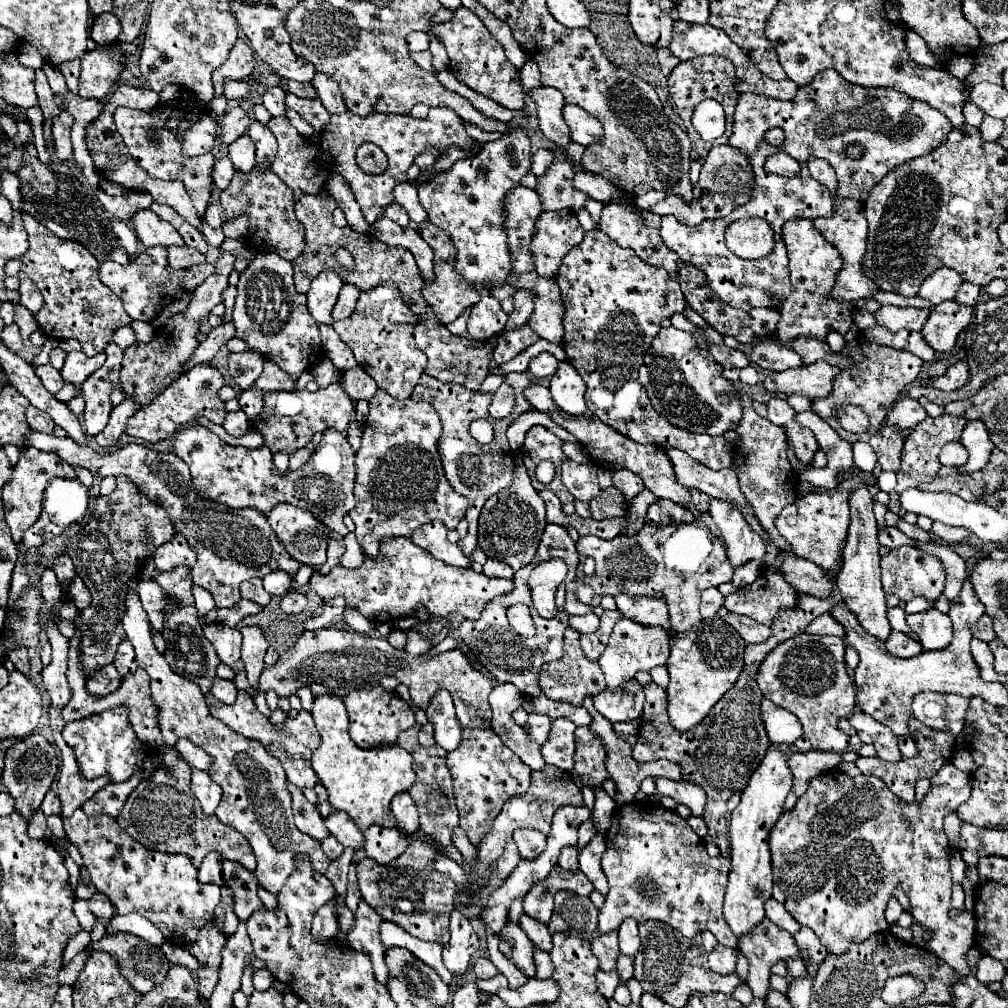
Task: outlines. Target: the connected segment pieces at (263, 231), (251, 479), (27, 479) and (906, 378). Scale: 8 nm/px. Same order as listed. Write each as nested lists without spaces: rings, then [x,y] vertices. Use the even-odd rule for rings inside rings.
[[[254,166],[250,172],[236,170],[230,186],[220,194],[222,222],[236,218],[238,214],[248,216],[248,234],[244,238],[256,252],[276,252],[286,260],[292,260],[304,250],[304,226],[296,220],[292,190],[272,172]]]
[[[188,426],[180,430],[174,438],[174,454],[188,464],[194,488],[210,500],[216,500],[230,508],[252,506],[256,510],[262,510],[264,514],[268,514],[272,506],[288,502],[302,510],[310,510],[332,532],[348,534],[348,528],[342,524],[342,518],[356,506],[352,494],[356,478],[356,452],[348,444],[346,436],[336,430],[324,432],[322,442],[318,444],[306,466],[296,472],[288,470],[286,474],[274,474],[272,454],[270,450],[266,450],[266,446],[252,450],[242,446],[228,446],[204,426]]]
[[[26,448],[20,454],[18,464],[14,466],[14,474],[10,484],[4,486],[2,496],[4,496],[4,510],[6,510],[6,522],[10,522],[10,532],[14,542],[20,542],[24,532],[40,518],[42,512],[42,498],[44,498],[44,488],[48,484],[50,478],[76,478],[76,472],[70,464],[62,462],[62,458],[58,458],[56,454],[50,452],[42,452],[36,448]]]
[[[858,336],[858,338],[850,340],[840,352],[832,352],[830,346],[824,340],[818,340],[818,338],[796,338],[790,346],[792,346],[792,350],[796,354],[800,354],[804,366],[814,364],[816,360],[824,360],[830,366],[836,366],[836,368],[842,370],[834,380],[831,395],[827,398],[815,398],[811,402],[811,410],[826,420],[842,439],[850,443],[856,441],[868,442],[872,435],[878,432],[878,428],[882,428],[890,406],[898,400],[900,392],[910,382],[916,380],[916,376],[918,376],[918,372],[920,372],[920,368],[924,364],[918,356],[914,356],[914,354],[910,354],[906,350],[880,346],[876,342],[866,340],[864,336]],[[852,354],[856,354],[856,356],[852,356]],[[846,405],[860,406],[868,414],[870,428],[866,430],[866,433],[850,433],[840,426],[834,413]]]

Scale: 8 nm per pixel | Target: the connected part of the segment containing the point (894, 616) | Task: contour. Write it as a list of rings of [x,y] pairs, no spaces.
[[[888,608],[888,620],[890,620],[890,624],[892,624],[892,630],[900,630],[900,632],[908,632],[910,636],[914,634],[912,630],[908,630],[908,626],[906,626],[906,622],[904,622],[904,610],[902,608]]]

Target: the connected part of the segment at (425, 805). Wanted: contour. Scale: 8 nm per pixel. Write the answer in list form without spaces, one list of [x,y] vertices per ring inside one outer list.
[[[414,724],[412,728],[404,730],[396,742],[396,744],[400,744],[400,748],[410,752],[414,758],[416,782],[408,790],[408,794],[416,802],[416,808],[420,814],[420,830],[424,834],[428,834],[430,838],[434,838],[434,842],[438,842],[446,850],[448,858],[460,862],[462,854],[456,850],[456,846],[452,844],[452,838],[450,838],[454,826],[458,826],[458,810],[456,810],[456,800],[454,800],[454,792],[452,792],[452,778],[450,778],[450,772],[446,768],[446,750],[440,746],[432,746],[432,748],[418,746],[418,740],[416,740],[418,730],[420,730],[420,726]]]

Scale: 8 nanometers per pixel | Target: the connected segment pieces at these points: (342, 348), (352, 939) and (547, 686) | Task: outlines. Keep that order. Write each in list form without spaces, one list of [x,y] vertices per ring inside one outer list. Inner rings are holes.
[[[318,324],[320,326],[320,334],[322,334],[322,348],[326,350],[326,356],[332,360],[332,364],[346,372],[350,368],[356,366],[354,354],[352,350],[338,338],[338,334],[334,332],[332,324]]]
[[[360,902],[356,914],[354,914],[354,928],[348,932],[348,946],[354,946],[354,950],[362,950],[362,954],[368,954],[372,960],[373,973],[382,986],[388,984],[389,970],[386,966],[386,948],[380,940],[380,922],[382,916],[370,908],[366,902]]]
[[[568,628],[566,634],[564,634],[564,654],[562,654],[562,658],[542,666],[540,676],[538,676],[538,684],[542,686],[544,696],[548,696],[550,700],[568,702],[568,704],[574,704],[574,706],[582,706],[586,696],[594,696],[594,694],[598,694],[606,688],[604,674],[602,674],[598,662],[590,662],[590,658],[586,658],[586,654],[582,654],[580,632],[576,632],[572,628]]]

